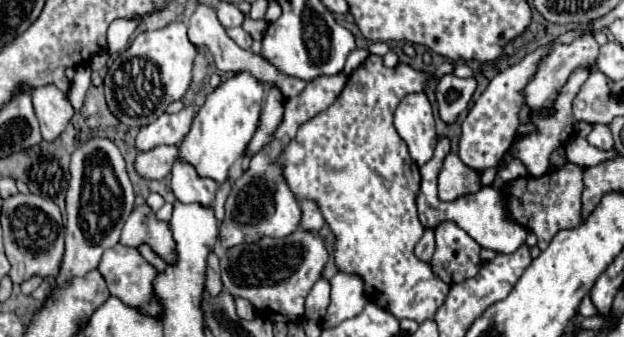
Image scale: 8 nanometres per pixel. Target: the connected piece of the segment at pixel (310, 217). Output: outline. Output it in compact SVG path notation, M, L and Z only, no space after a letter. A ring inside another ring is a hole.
M303 199L301 201L301 211L303 211L303 217L301 217L301 229L307 229L307 231L319 231L323 225L325 225L325 219L321 215L321 209L315 201L311 199Z

